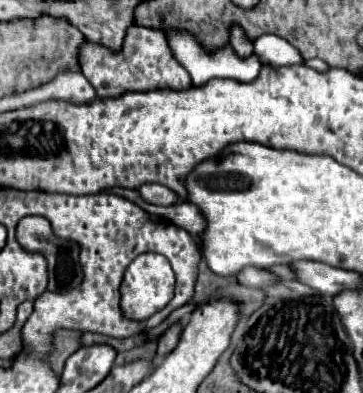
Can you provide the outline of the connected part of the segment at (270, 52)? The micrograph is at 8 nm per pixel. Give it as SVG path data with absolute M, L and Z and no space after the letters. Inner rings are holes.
M266 34L266 36L260 36L256 42L254 42L254 56L258 56L260 64L266 66L288 66L288 64L302 64L302 56L298 54L298 50L288 44L286 40L278 38L278 36L272 36L272 34Z

